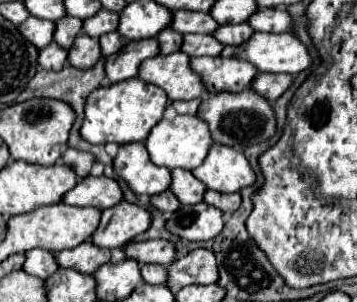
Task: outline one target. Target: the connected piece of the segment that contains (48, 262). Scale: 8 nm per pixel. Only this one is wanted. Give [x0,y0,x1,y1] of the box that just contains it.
[22,249,58,279]

